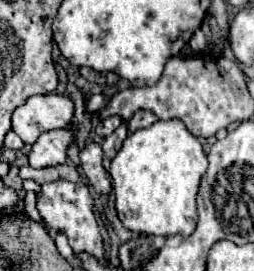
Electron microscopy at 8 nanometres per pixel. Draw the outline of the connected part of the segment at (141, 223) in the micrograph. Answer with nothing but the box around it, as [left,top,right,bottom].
[111,119,207,237]

